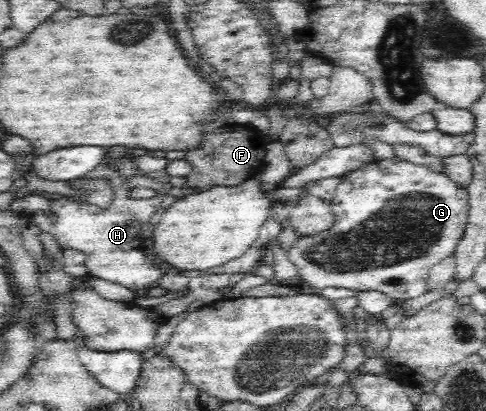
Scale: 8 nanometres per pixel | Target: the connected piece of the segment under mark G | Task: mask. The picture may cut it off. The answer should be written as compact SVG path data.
M379 159L361 166L358 170L349 172L347 177L338 183L338 186L335 188L334 198L331 200L331 209L335 221L328 230L319 232L317 235L298 237L297 242L287 251L288 258L298 271L297 276L302 277L304 282L317 289L330 288L338 291L340 288L345 288L346 290L358 291L358 293L376 291L386 294L396 303L400 303L426 294L430 270L436 264L442 262L444 258L454 254L455 248L466 230L468 195L467 190L450 180L449 176L435 172L427 165L414 164L403 159Z

